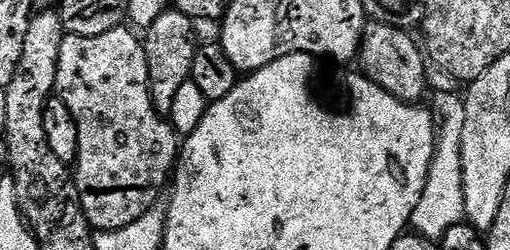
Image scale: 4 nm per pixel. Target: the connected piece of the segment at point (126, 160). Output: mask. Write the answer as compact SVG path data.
M121 27L106 31L106 35L68 35L58 51L55 92L62 103L70 107L70 115L74 115L74 123L78 127L74 166L78 199L89 225L101 233L113 233L122 227L130 227L130 223L142 219L146 211L157 208L159 201L156 200L164 184L167 181L169 184L178 160L178 134L171 120L165 119L154 107L144 42L131 31L131 28Z

